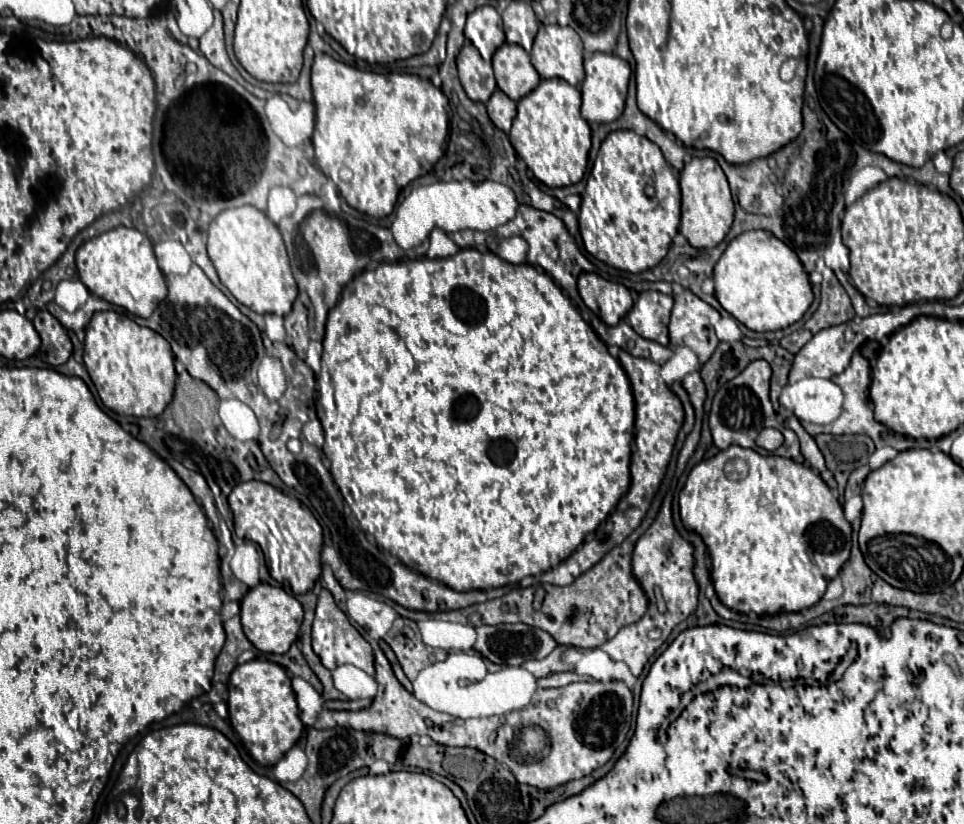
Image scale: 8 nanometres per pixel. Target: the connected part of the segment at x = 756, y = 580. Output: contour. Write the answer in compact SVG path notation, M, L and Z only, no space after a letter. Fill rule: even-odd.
M731 445L713 459L693 467L679 493L679 509L683 525L697 531L709 547L713 559L711 577L719 599L739 613L753 611L757 615L773 615L815 605L823 597L829 581L845 565L851 551L851 525L837 499L831 495L831 489L815 471L793 459L759 455L757 451L739 445ZM731 457L741 457L749 463L749 475L745 479L731 481L725 477L723 467Z

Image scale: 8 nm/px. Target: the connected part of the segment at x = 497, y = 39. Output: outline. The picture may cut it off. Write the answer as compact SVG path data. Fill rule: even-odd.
M483 5L469 13L465 23L465 37L471 39L471 43L479 49L483 61L489 63L499 45L505 43L503 21L497 9L491 5Z

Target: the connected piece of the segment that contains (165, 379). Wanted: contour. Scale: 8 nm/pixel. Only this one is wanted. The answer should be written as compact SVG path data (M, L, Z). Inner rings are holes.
M103 311L91 317L85 331L83 361L103 405L119 415L157 417L173 399L175 367L171 345L153 329L137 325L125 313Z

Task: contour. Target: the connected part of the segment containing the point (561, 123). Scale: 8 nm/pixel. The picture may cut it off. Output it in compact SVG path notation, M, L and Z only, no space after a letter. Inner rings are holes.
M541 79L541 83L517 103L517 117L509 131L511 145L533 175L547 187L579 183L591 148L591 129L579 113L581 93L563 79Z

